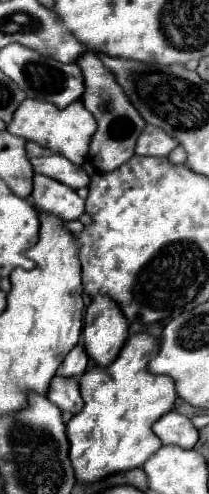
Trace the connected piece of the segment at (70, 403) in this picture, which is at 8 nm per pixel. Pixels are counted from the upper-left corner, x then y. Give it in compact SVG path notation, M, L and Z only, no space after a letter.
M51 379L47 399L55 403L61 411L69 411L71 415L77 415L83 411L85 401L79 395L77 379Z

